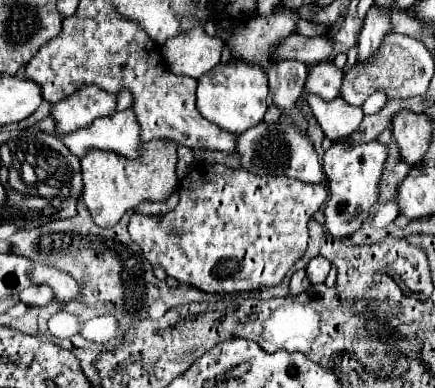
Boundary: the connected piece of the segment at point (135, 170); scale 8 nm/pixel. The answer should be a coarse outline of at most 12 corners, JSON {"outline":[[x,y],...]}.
{"outline":[[146,143],[146,159],[82,157],[82,201],[112,227],[138,203],[178,189],[176,145]]}

